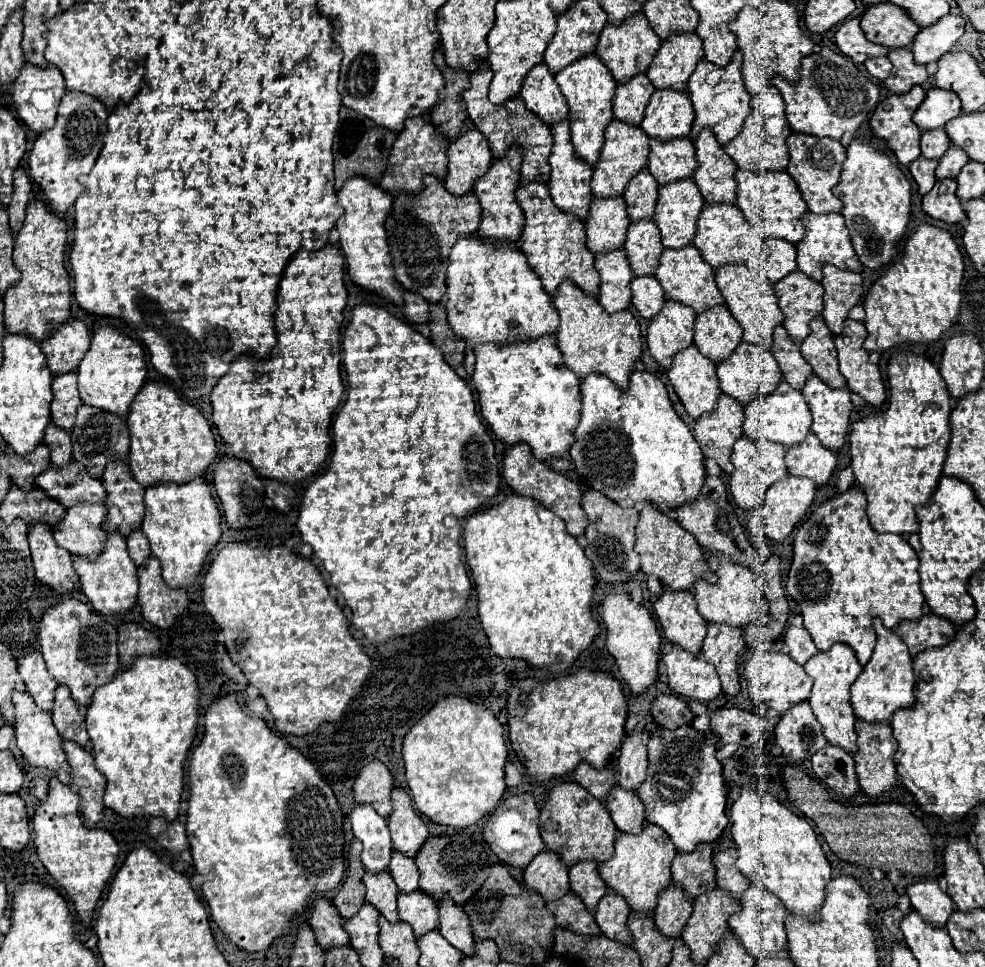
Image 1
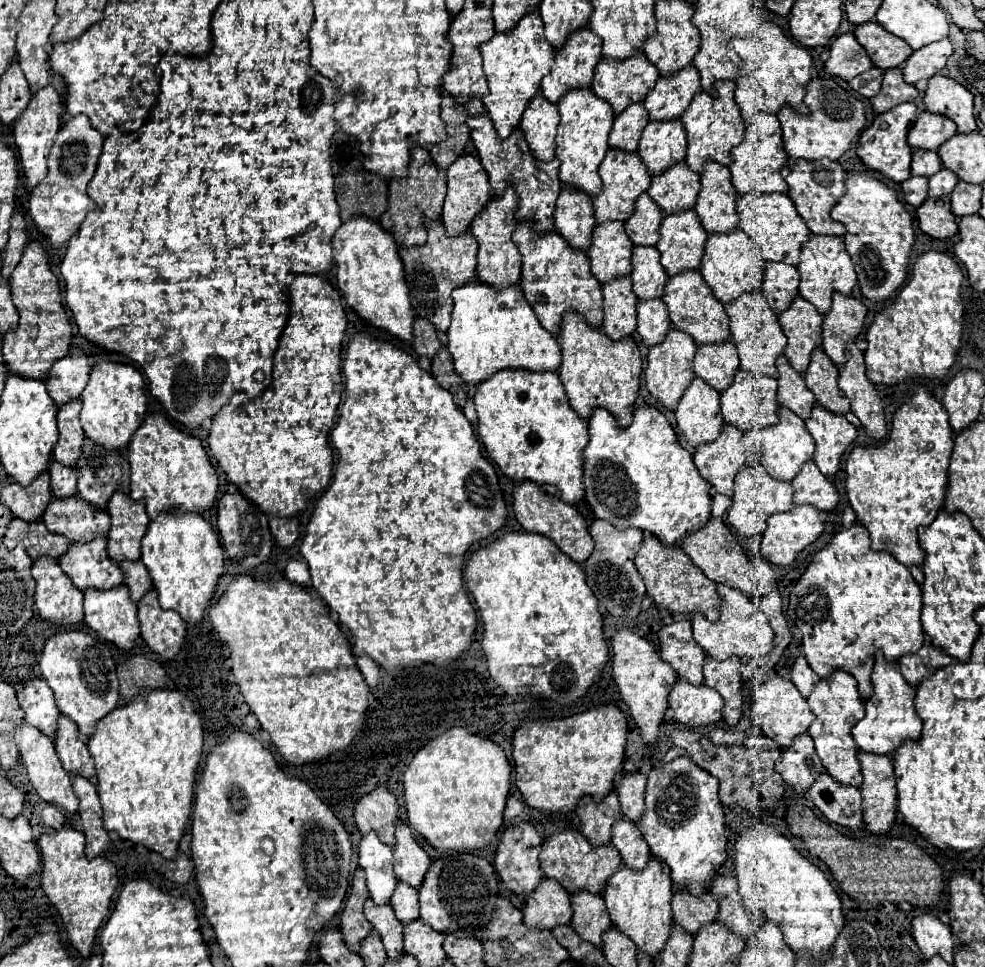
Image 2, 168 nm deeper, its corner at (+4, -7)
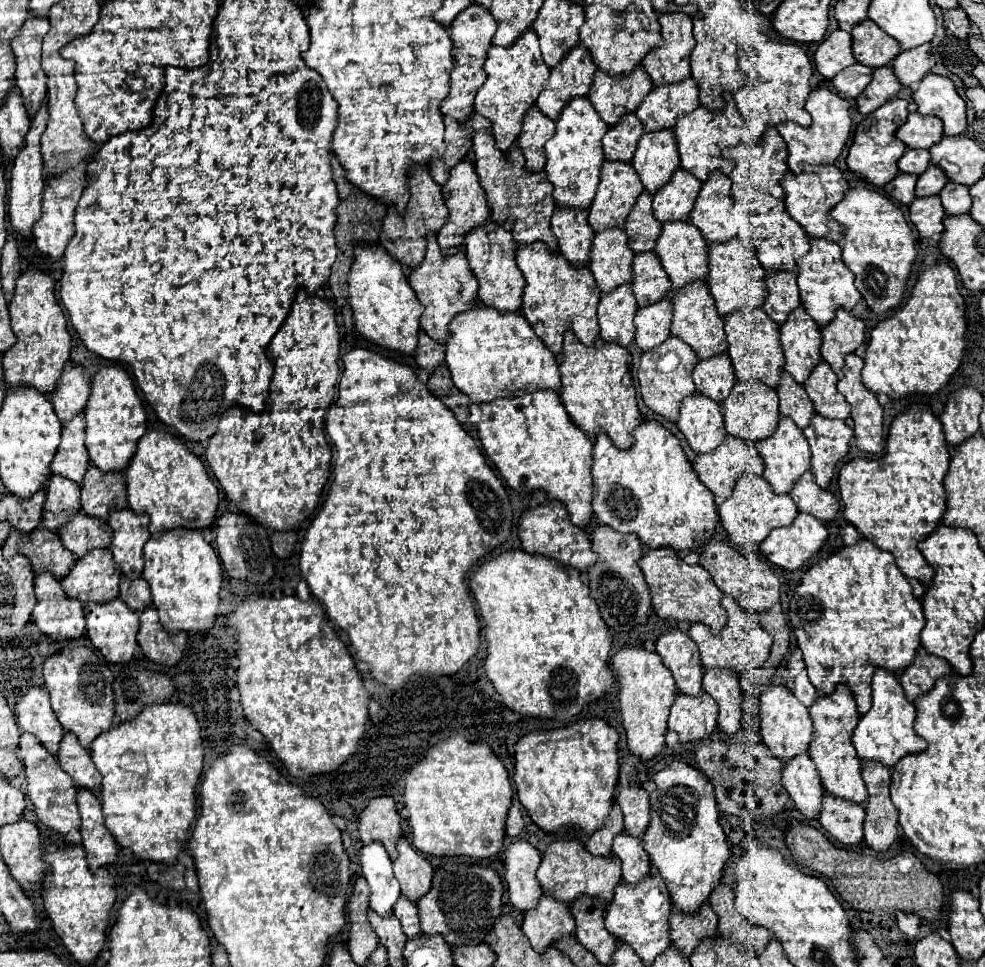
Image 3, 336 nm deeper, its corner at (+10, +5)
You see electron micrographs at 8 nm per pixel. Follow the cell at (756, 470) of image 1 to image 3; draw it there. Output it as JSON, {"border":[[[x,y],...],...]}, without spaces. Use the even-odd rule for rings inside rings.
{"border":[[[743,475],[733,495],[719,507],[721,523],[733,545],[759,545],[775,527],[787,527],[797,515],[797,507],[789,495],[777,495],[761,475]]]}

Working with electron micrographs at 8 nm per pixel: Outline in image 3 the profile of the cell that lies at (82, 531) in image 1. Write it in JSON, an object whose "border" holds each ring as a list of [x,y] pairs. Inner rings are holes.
{"border":[[[95,549],[71,567],[71,573],[61,581],[61,587],[69,599],[107,603],[109,599],[119,597],[119,583],[121,571],[115,567],[111,551]]]}

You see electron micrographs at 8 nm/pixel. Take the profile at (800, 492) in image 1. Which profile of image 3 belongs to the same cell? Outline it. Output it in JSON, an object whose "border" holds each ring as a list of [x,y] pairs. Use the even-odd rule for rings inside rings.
{"border":[[[799,513],[793,525],[773,529],[767,535],[761,543],[761,553],[773,565],[787,571],[797,571],[823,549],[827,537],[829,533],[819,519]]]}

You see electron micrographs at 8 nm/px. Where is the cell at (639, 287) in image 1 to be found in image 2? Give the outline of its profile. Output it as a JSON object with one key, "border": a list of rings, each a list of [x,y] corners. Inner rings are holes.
{"border":[[[645,299],[637,303],[637,331],[647,345],[661,343],[671,327],[667,305],[661,299]]]}

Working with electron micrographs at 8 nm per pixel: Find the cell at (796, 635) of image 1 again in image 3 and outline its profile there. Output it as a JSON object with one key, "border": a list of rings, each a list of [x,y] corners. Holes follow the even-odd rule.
{"border":[[[805,671],[795,679],[795,683],[793,683],[793,693],[795,693],[795,697],[797,697],[805,707],[811,707],[811,705],[815,703],[817,691],[815,691],[815,687],[811,685],[811,681],[809,681],[809,677],[807,677]]]}

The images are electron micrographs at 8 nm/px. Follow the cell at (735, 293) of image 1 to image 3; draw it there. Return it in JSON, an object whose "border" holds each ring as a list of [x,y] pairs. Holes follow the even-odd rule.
{"border":[[[763,309],[737,311],[725,317],[725,333],[729,341],[729,359],[735,369],[737,379],[741,381],[761,381],[771,389],[777,389],[785,357],[779,341],[779,325]]]}

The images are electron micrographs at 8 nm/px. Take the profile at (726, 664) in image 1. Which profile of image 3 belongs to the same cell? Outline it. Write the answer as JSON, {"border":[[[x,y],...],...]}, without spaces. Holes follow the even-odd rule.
{"border":[[[709,669],[703,675],[703,691],[719,705],[719,729],[727,735],[735,735],[743,727],[743,691],[739,679],[727,669]]]}

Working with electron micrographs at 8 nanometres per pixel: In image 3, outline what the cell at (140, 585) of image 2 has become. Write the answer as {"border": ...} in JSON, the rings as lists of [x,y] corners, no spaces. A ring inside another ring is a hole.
{"border":[[[123,577],[121,581],[121,595],[123,603],[127,603],[127,607],[133,607],[133,611],[143,611],[143,607],[151,607],[151,591],[145,579],[127,579]]]}

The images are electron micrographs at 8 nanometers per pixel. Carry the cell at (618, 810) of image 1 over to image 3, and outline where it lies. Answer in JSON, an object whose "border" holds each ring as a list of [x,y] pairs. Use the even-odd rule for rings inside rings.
{"border":[[[627,833],[617,835],[613,843],[613,853],[621,861],[623,881],[627,881],[629,885],[641,883],[651,873],[651,861],[639,839],[631,839],[631,835]]]}

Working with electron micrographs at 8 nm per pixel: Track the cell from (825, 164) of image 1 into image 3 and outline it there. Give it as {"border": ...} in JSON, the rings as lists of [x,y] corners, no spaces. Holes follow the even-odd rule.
{"border":[[[807,165],[803,167],[801,175],[787,173],[781,185],[787,191],[787,197],[785,197],[787,213],[803,227],[803,231],[809,237],[831,239],[833,243],[843,241],[843,227],[839,227],[839,223],[835,223],[835,219],[831,219],[829,215],[829,211],[843,199],[847,191],[847,185],[843,183],[843,175],[835,165],[815,165],[815,167]]]}

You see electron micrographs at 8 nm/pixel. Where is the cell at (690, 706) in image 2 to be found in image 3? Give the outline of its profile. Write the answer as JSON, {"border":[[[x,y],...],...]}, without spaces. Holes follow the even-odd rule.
{"border":[[[701,693],[699,697],[677,695],[671,715],[669,729],[679,735],[681,743],[709,739],[717,727],[717,705],[711,695]]]}

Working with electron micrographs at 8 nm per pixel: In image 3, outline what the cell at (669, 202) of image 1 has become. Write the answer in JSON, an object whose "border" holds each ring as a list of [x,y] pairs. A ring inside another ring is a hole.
{"border":[[[683,221],[663,223],[663,233],[657,241],[655,253],[661,259],[661,265],[671,279],[673,291],[679,291],[685,285],[695,283],[695,281],[705,281],[707,271],[709,271],[707,269],[707,241],[703,239],[701,231],[693,223],[683,223]]]}

